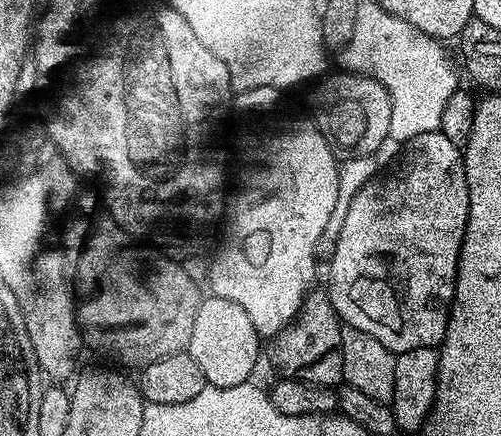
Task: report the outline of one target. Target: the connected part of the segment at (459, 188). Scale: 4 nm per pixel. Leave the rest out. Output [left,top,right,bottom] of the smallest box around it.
[325,130,469,351]

